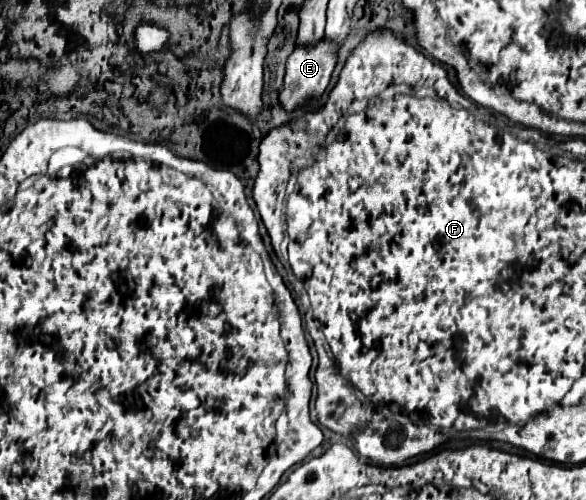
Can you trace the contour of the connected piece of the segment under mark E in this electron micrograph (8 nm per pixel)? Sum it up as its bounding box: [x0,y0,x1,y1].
[280,41,336,111]

